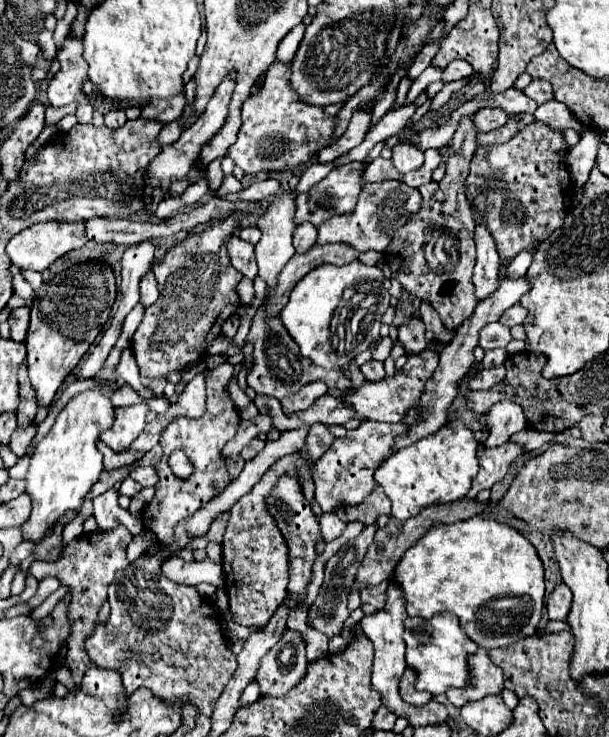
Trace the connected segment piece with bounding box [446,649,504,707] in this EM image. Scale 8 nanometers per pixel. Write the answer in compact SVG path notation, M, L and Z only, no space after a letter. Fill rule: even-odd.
M478 649L468 657L468 673L472 681L462 689L448 689L446 697L454 707L462 707L470 701L480 701L486 695L500 695L504 689L500 667L494 665L484 649Z

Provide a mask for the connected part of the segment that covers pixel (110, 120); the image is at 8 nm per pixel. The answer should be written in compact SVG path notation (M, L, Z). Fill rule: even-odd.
M112 109L112 111L108 111L104 115L104 119L106 119L106 127L110 127L110 129L118 129L118 127L122 127L126 123L124 109Z

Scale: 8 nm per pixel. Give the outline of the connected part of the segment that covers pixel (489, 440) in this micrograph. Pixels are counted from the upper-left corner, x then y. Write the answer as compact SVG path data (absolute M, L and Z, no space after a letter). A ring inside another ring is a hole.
M498 401L492 405L492 409L486 413L488 421L488 437L484 441L484 447L498 447L504 445L514 433L526 429L524 411L514 401Z

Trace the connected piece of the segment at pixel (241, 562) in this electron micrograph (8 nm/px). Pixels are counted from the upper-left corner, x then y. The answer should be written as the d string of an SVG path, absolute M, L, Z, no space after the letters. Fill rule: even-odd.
M298 453L286 455L276 465L272 465L264 473L262 481L254 485L250 493L240 497L240 501L230 509L230 519L226 523L226 531L222 539L226 593L228 593L228 603L230 603L234 621L244 627L262 629L272 617L272 613L278 609L278 605L284 601L284 595L288 593L286 591L288 587L288 547L274 519L266 511L264 499L272 491L280 475L288 473L296 477L294 465L304 465L308 469L314 467L314 465L306 465Z

